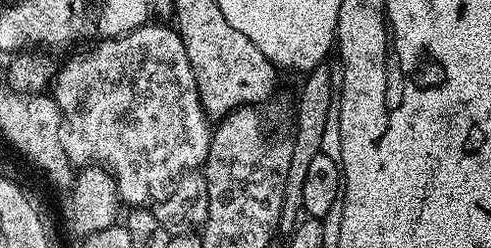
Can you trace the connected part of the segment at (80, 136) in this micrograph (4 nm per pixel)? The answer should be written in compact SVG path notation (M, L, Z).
M146 23L130 33L98 40L94 49L75 54L62 69L58 68L51 82L51 96L61 112L61 138L67 159L74 167L99 165L109 170L117 180L118 195L129 207L148 206L153 193L165 184L176 182L186 171L200 170L213 138L211 121L201 105L183 39L176 28L168 29L165 23L153 24Z

